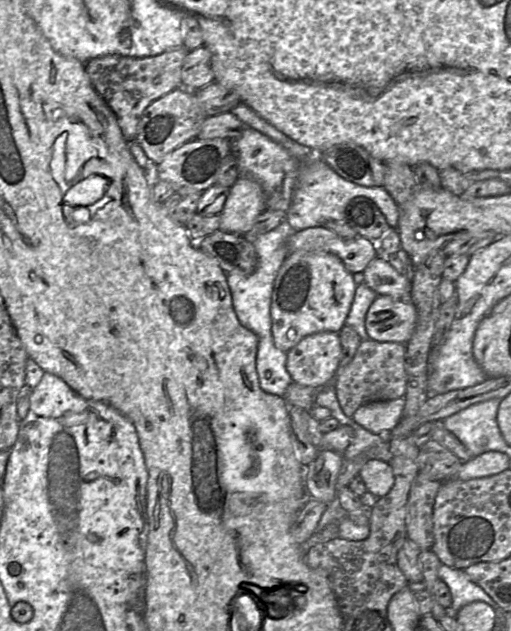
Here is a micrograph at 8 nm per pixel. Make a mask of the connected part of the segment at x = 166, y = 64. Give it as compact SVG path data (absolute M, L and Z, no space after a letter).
M181 46L151 57L107 55L85 63L94 89L115 114L128 144L136 139L138 124L145 109L165 94L182 87L182 66L188 52Z

